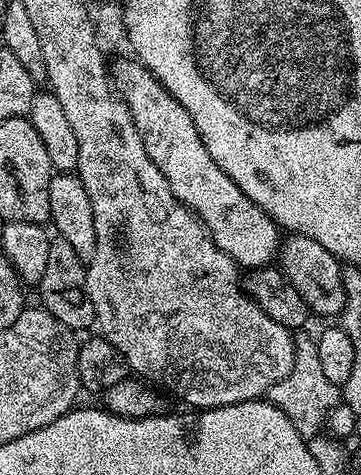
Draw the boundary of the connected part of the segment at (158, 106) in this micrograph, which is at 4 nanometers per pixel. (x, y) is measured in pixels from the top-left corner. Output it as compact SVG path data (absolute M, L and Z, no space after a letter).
M135 57L111 60L110 78L114 90L130 109L134 125L140 130L146 153L166 177L174 197L204 222L214 245L244 269L267 267L277 258L282 242L281 228L210 157L190 113L159 83Z

